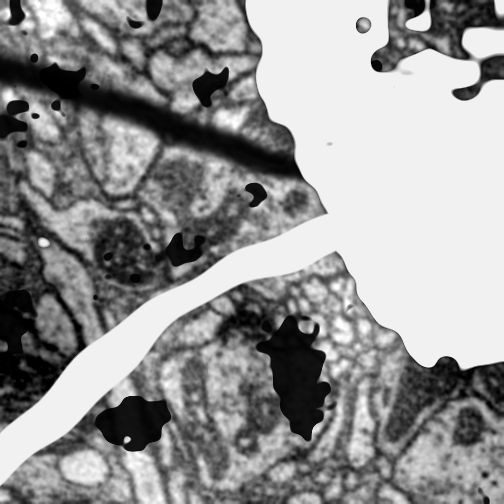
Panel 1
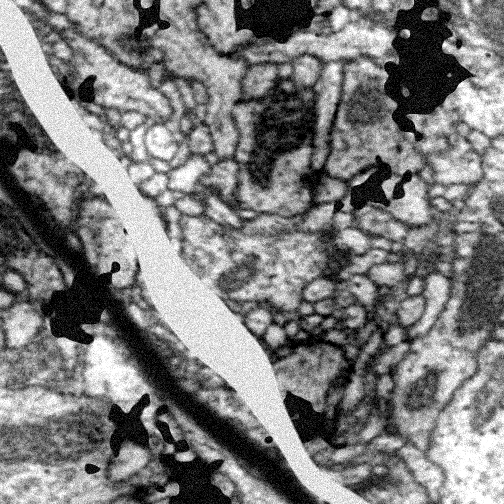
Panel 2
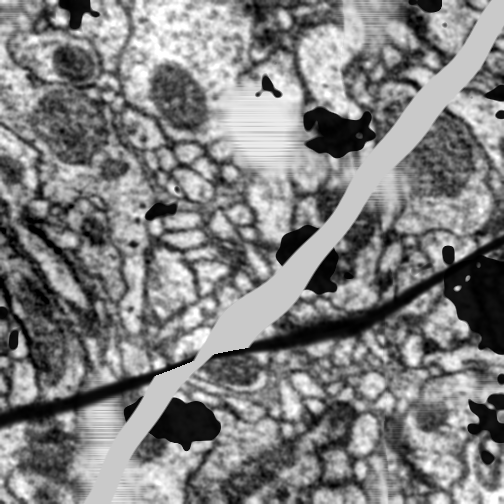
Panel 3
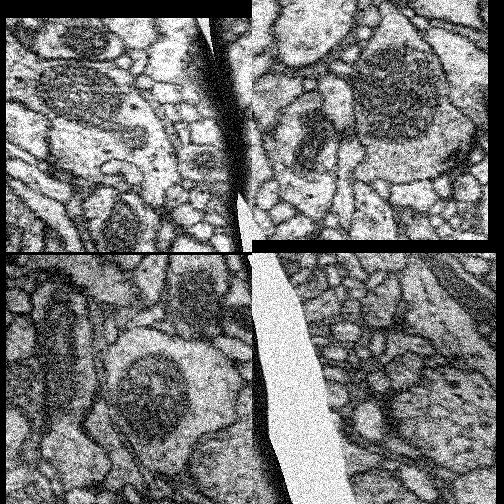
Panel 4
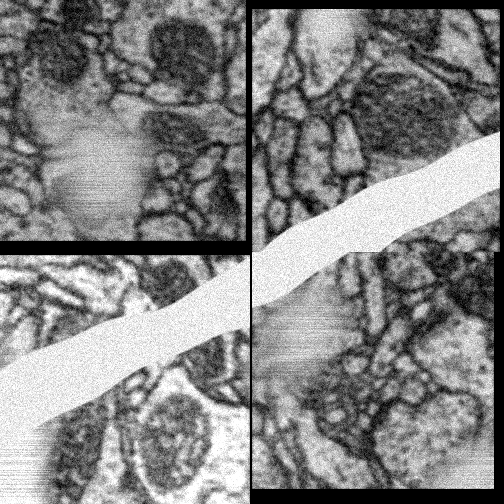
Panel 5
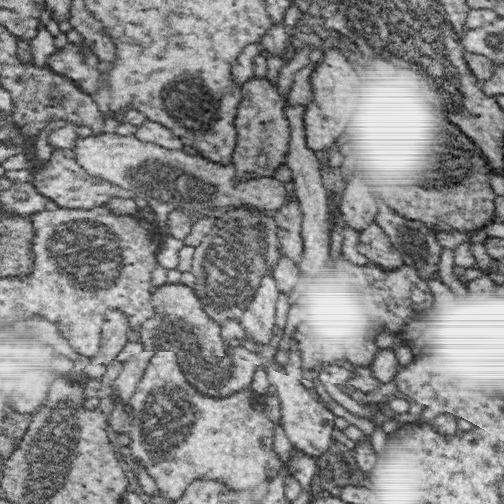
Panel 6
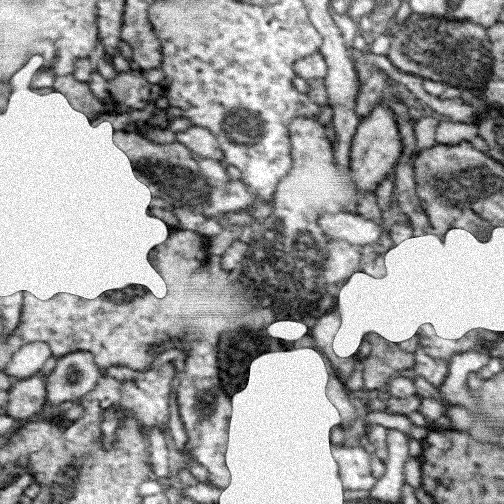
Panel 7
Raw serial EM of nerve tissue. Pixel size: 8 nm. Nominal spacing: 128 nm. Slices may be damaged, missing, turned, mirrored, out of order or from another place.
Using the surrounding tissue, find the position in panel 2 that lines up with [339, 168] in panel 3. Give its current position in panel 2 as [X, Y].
[291, 93]

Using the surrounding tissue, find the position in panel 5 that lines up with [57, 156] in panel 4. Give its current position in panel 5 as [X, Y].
[28, 116]

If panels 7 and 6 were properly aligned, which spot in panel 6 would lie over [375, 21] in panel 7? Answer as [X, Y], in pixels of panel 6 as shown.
[320, 0]

